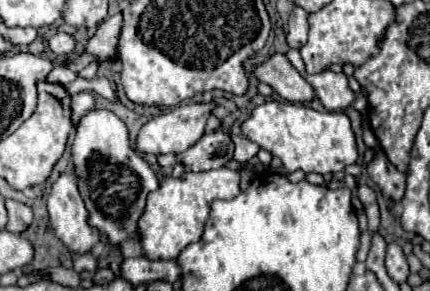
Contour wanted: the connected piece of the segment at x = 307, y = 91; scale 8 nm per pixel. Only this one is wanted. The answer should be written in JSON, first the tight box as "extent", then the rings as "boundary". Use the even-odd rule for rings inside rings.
{"extent":[253,54,315,102],"boundary":[[[273,54],[257,64],[253,76],[259,82],[269,84],[281,98],[289,102],[309,102],[315,98],[315,90],[283,54]],[[269,62],[273,62],[273,66],[269,66]]]}

